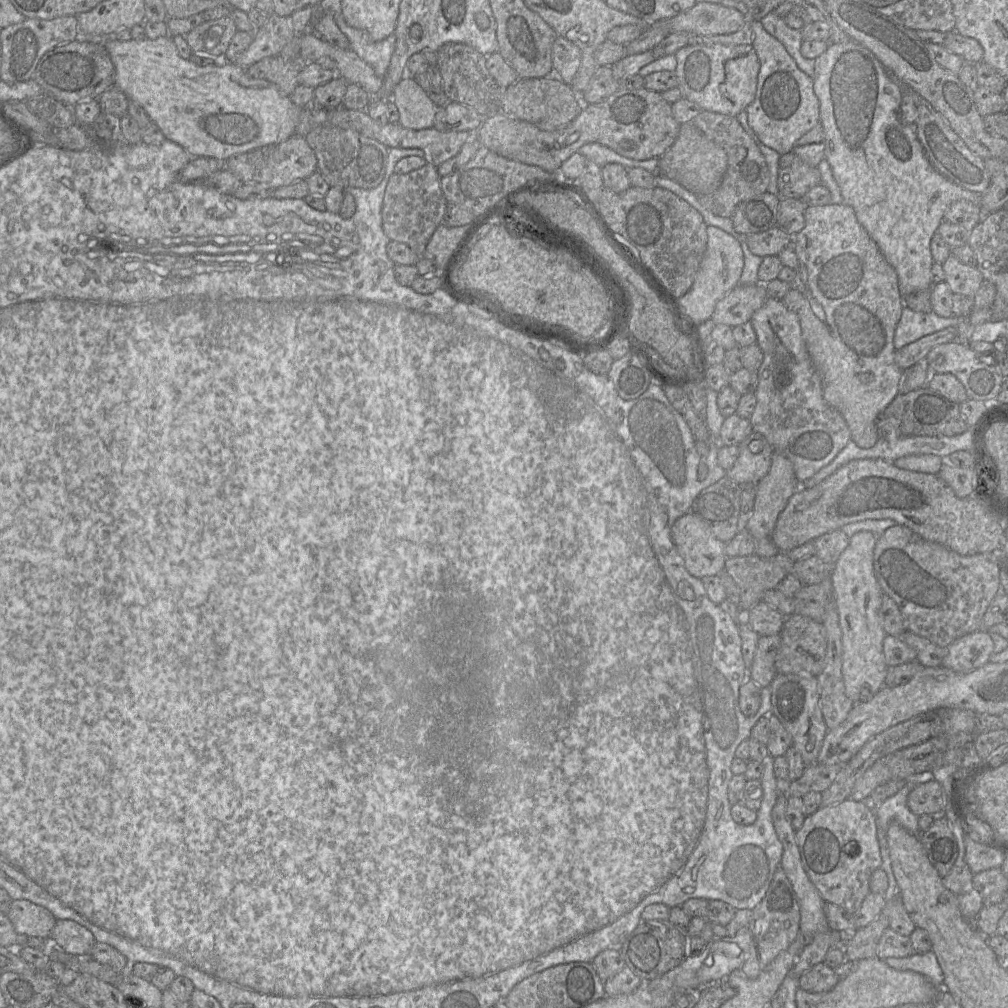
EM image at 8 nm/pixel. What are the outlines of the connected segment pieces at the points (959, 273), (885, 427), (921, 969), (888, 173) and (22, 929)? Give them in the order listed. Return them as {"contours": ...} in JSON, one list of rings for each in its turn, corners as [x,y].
{"contours":[[[[950,255],[942,264],[945,282],[953,293],[974,297],[984,281],[977,267],[962,263],[957,257]]],[[[929,387],[901,391],[878,416],[876,427],[879,436],[889,442],[915,436],[955,436],[970,428],[960,412],[959,404]]],[[[932,951],[925,954],[914,953],[908,957],[886,958],[883,960],[893,969],[917,972],[936,986],[943,988],[944,975],[936,955]]],[[[849,40],[844,43],[829,43],[826,51],[815,59],[814,72],[814,92],[819,100],[820,123],[823,126],[825,134],[824,158],[827,160],[833,177],[840,189],[843,203],[854,209],[858,222],[876,243],[887,262],[895,269],[902,297],[917,291],[930,290],[934,285],[932,275],[932,265],[934,260],[930,249],[930,243],[933,235],[938,233],[937,229],[944,220],[945,212],[953,202],[958,200],[967,200],[980,206],[982,194],[964,189],[950,182],[932,167],[917,138],[914,125],[906,123],[901,115],[900,105],[903,88],[906,86],[901,85],[896,79],[894,79],[874,54],[866,47],[854,40]]],[[[26,899],[13,900],[7,916],[23,938],[49,940],[57,921],[48,909]]]]}

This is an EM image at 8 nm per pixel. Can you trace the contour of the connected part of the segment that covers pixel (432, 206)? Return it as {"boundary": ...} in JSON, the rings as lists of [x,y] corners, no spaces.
{"boundary":[[[427,163],[406,174],[388,178],[382,206],[383,231],[391,241],[405,243],[420,257],[436,228],[443,222],[447,201],[441,190],[437,167]]]}

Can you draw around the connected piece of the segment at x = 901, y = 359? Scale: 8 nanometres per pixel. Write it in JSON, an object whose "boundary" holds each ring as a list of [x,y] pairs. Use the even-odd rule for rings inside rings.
{"boundary":[[[948,327],[929,334],[895,350],[895,361],[902,370],[913,367],[918,362],[925,360],[927,354],[937,345],[957,341],[957,329]]]}

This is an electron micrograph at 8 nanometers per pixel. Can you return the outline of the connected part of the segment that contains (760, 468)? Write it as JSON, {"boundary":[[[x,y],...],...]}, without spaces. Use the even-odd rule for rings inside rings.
{"boundary":[[[754,431],[739,444],[739,448],[739,456],[727,470],[727,476],[740,485],[756,485],[768,473],[774,449],[764,435]],[[754,440],[763,443],[763,449],[759,453],[750,450],[749,446]]]}

